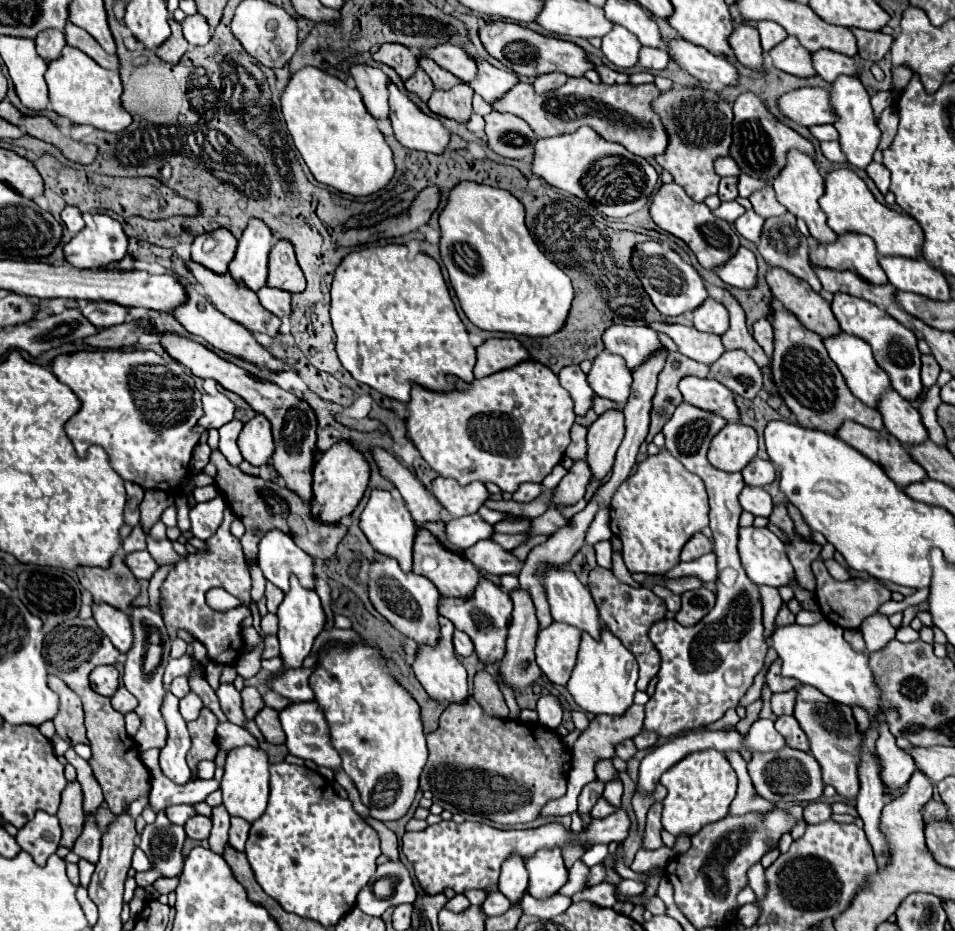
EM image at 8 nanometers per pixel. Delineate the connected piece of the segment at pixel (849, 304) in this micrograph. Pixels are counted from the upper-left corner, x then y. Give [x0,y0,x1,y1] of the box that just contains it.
[832,294,924,402]

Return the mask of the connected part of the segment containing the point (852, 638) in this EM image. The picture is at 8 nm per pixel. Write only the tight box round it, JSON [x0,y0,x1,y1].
[844,629,866,652]

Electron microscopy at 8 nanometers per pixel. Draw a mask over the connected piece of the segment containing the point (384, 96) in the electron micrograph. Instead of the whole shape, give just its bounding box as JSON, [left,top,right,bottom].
[350,64,388,116]

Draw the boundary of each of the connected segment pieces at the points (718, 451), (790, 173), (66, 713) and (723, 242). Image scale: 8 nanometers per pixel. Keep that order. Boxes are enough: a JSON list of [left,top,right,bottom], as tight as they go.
[[708,422,758,472],[772,152,838,244],[48,676,88,746],[650,184,740,270]]

